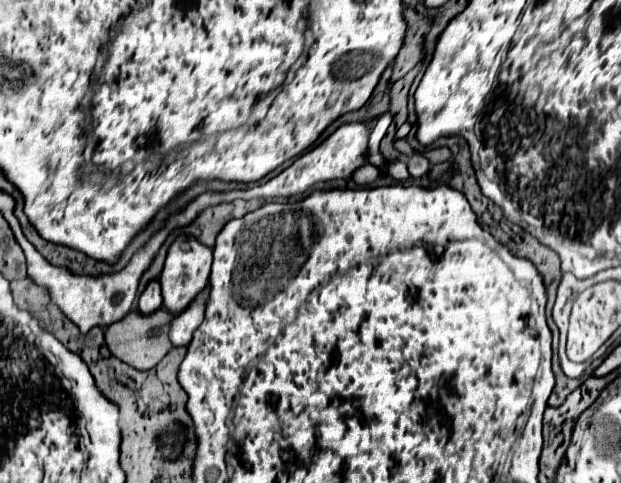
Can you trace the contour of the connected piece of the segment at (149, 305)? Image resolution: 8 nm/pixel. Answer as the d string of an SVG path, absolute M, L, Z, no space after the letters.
M151 281L147 285L147 289L143 291L143 295L139 297L139 313L141 315L151 315L155 313L159 307L161 307L161 287L159 287L159 281Z

